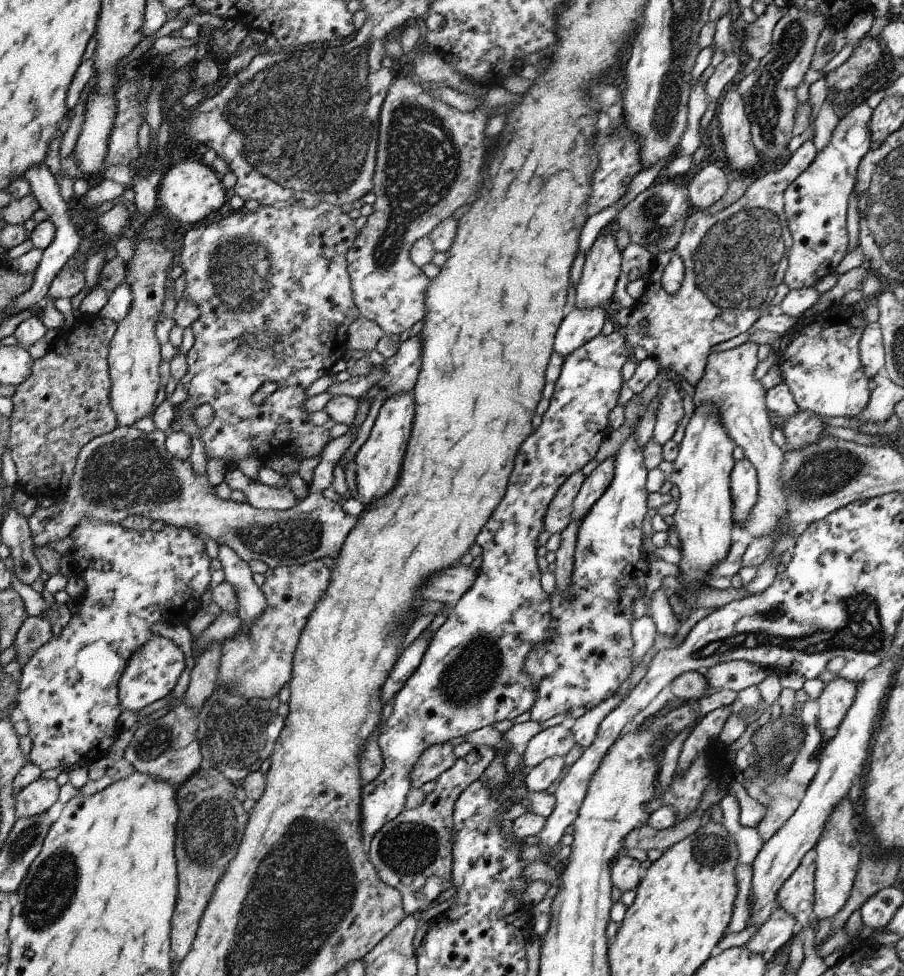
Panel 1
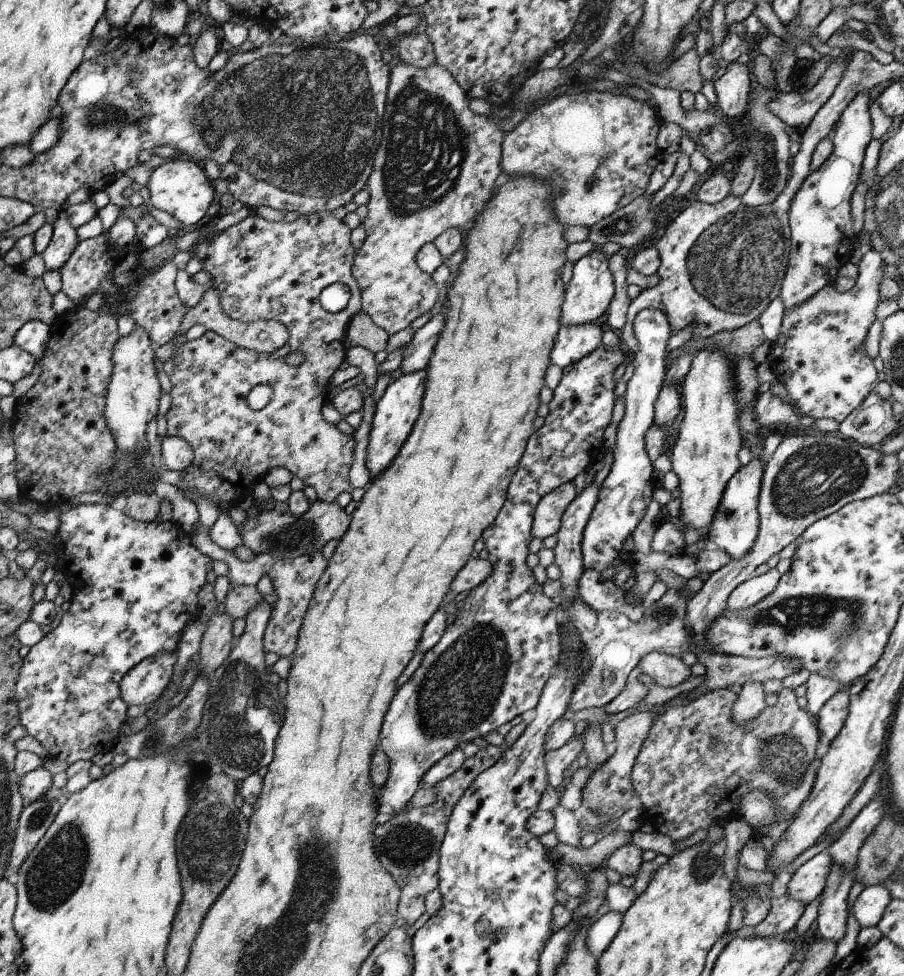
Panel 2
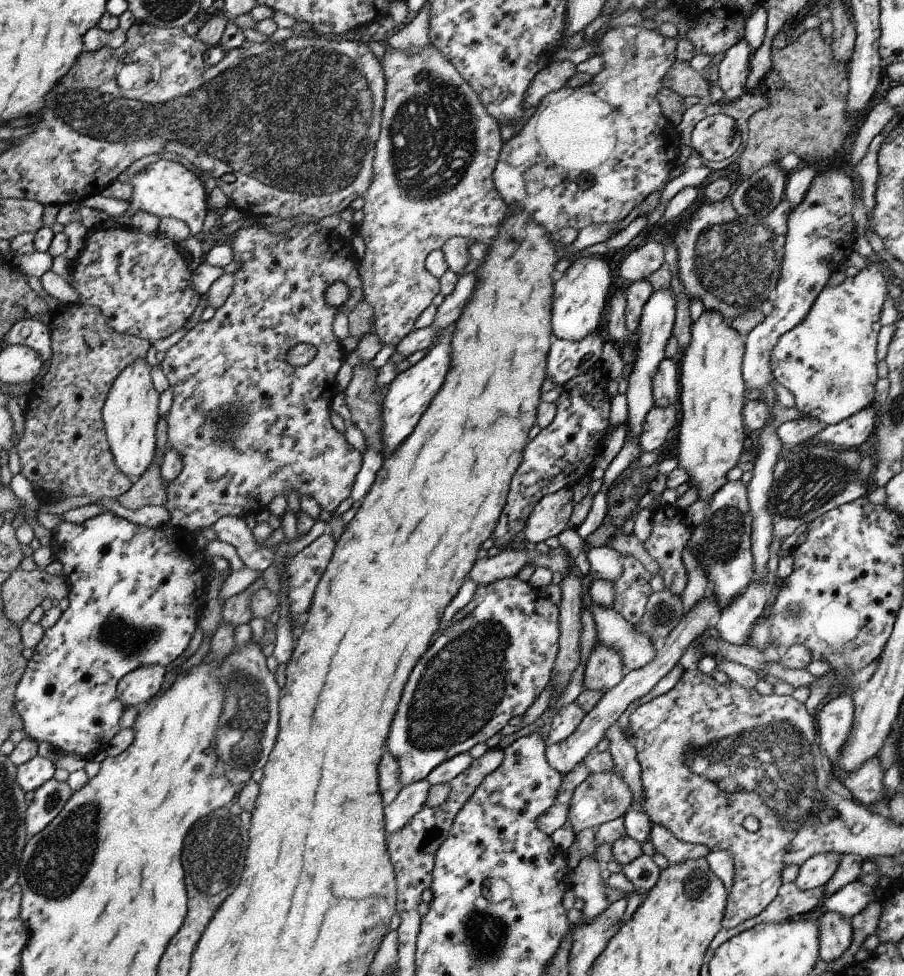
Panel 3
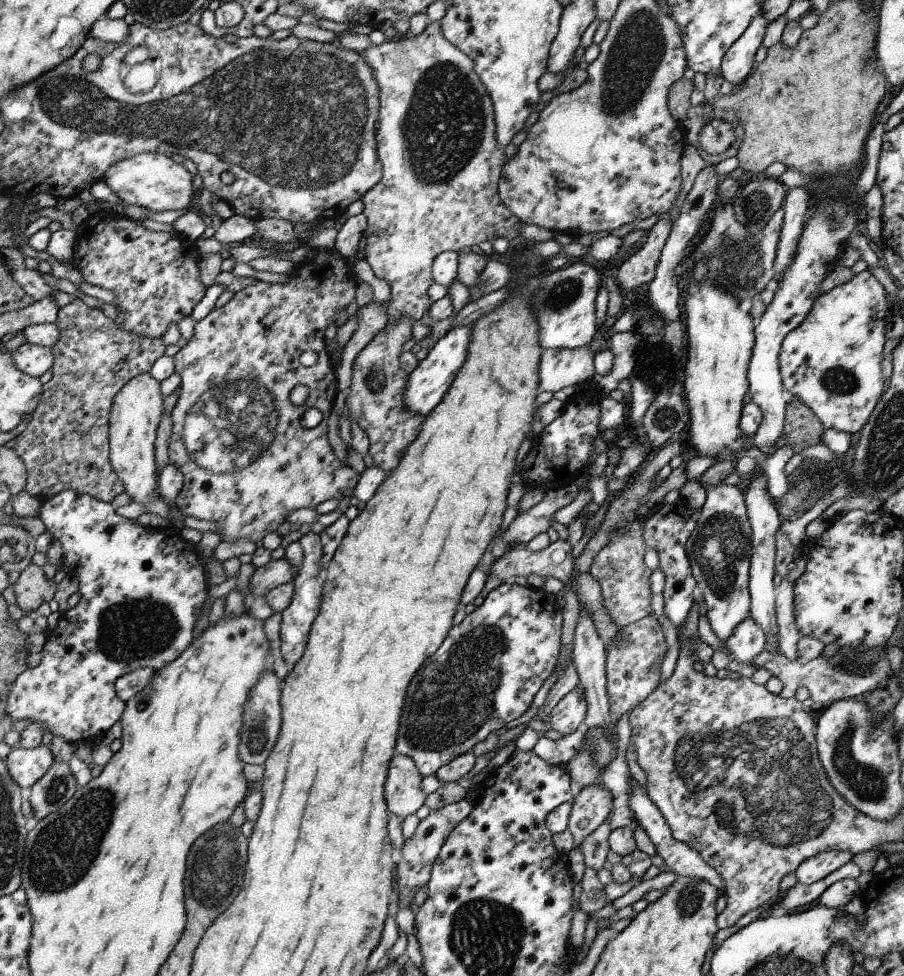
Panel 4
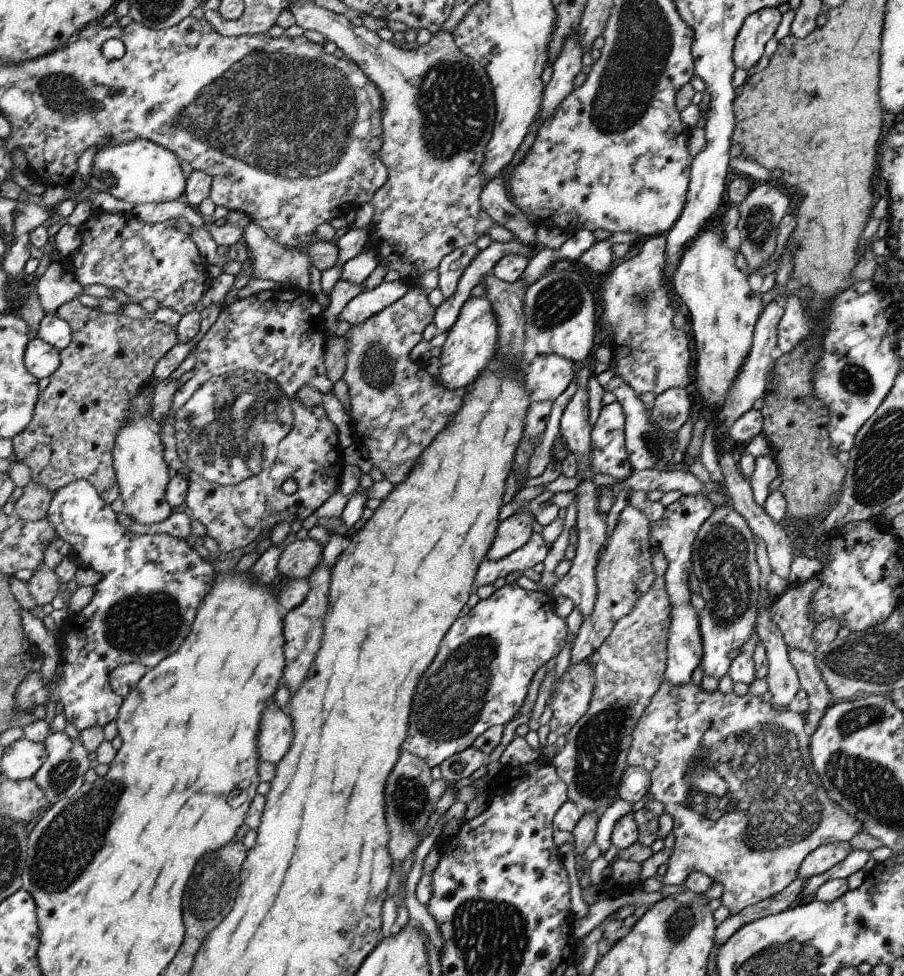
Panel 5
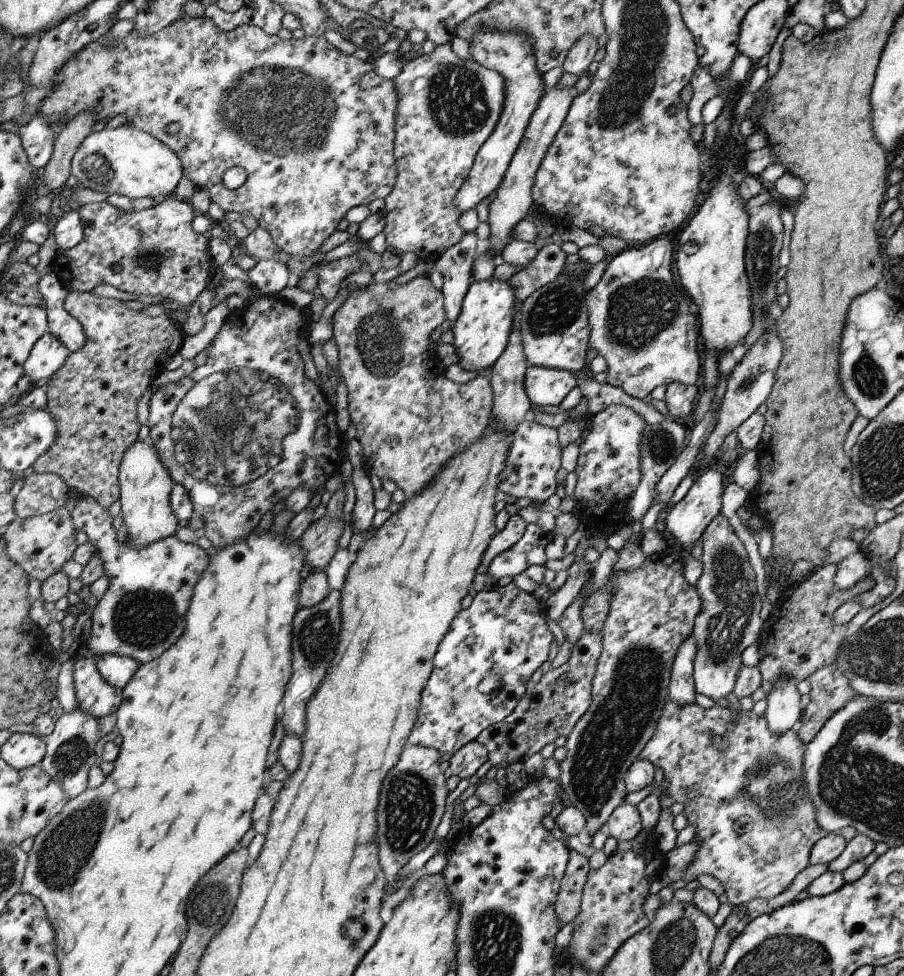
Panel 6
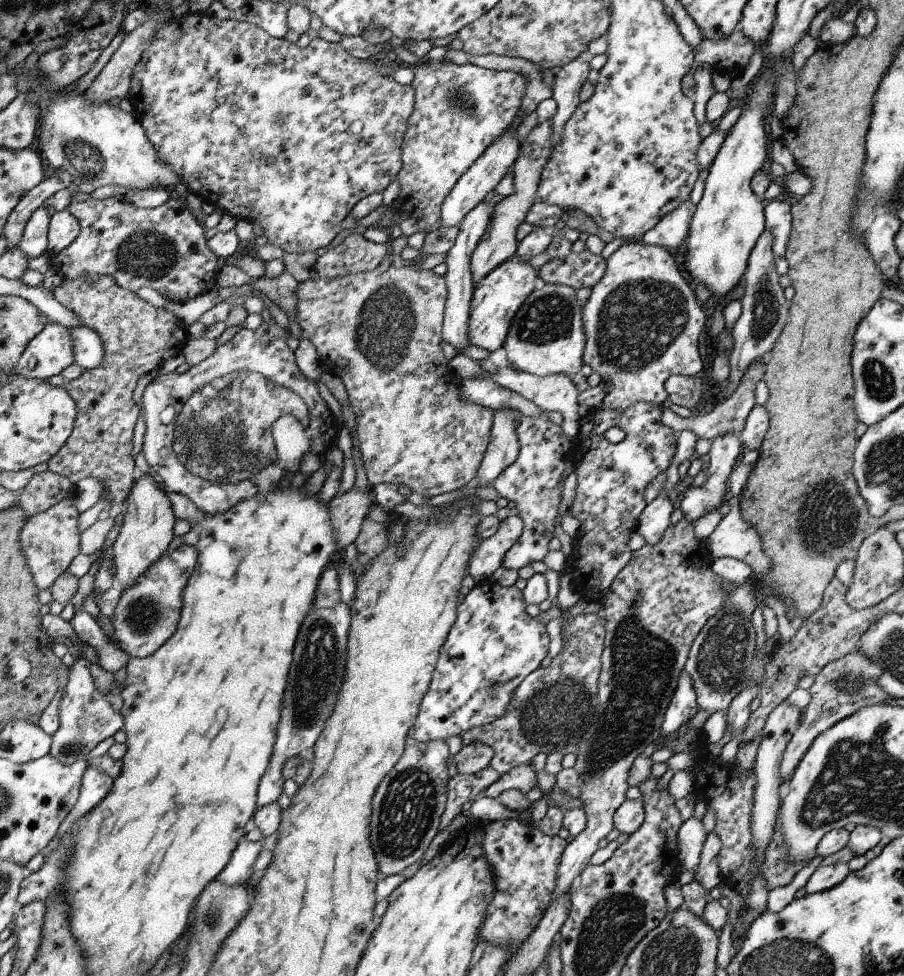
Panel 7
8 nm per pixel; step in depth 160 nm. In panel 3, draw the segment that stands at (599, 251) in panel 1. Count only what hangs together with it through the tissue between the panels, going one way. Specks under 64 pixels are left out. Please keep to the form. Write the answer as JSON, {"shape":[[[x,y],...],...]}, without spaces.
{"shape":[[[600,256],[572,257],[572,264],[565,274],[554,283],[551,325],[553,339],[582,340],[588,334],[596,332],[602,312],[608,307],[608,298],[612,292],[612,277],[608,267],[608,258]]]}

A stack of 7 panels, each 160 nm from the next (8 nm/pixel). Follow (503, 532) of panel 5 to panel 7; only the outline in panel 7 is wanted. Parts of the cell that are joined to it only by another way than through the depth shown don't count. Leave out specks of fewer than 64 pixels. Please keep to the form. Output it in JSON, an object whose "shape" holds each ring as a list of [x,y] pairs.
{"shape":[[[512,515],[501,520],[496,534],[482,540],[470,560],[470,576],[476,584],[492,579],[492,574],[502,566],[506,552],[516,544],[523,533],[523,520]]]}

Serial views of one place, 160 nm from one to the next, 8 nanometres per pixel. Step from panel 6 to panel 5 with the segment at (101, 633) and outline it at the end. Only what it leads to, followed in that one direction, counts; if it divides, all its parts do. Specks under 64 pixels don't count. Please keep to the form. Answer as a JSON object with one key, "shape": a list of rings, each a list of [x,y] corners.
{"shape":[[[80,479],[72,484],[68,484],[61,490],[58,490],[54,493],[47,512],[48,514],[46,514],[45,518],[48,518],[50,524],[54,526],[56,534],[60,537],[60,542],[67,542],[72,546],[71,561],[76,564],[78,568],[90,568],[94,570],[96,574],[102,574],[102,579],[95,585],[96,592],[94,592],[94,597],[90,600],[90,604],[88,604],[78,616],[72,617],[74,619],[74,626],[72,626],[71,617],[69,617],[65,620],[65,623],[59,627],[60,631],[56,633],[57,643],[61,645],[61,651],[59,653],[60,662],[58,663],[58,665],[61,665],[62,667],[60,678],[55,678],[54,680],[50,680],[50,682],[44,682],[44,680],[42,680],[41,672],[30,672],[30,674],[26,676],[26,680],[18,686],[16,692],[16,710],[24,713],[24,710],[28,710],[28,708],[32,708],[33,706],[45,706],[48,702],[55,702],[64,713],[66,721],[72,722],[75,726],[75,730],[82,732],[83,730],[90,728],[90,726],[106,726],[108,722],[112,722],[112,720],[117,719],[120,715],[123,702],[120,695],[112,690],[109,679],[110,672],[112,672],[114,668],[117,668],[122,664],[139,663],[150,670],[159,663],[162,663],[162,660],[164,660],[166,656],[174,654],[174,652],[180,648],[182,642],[186,640],[186,636],[190,634],[192,622],[197,619],[196,610],[198,610],[200,604],[202,604],[206,592],[210,591],[210,584],[208,584],[208,582],[214,582],[214,568],[212,568],[211,562],[204,562],[204,558],[200,558],[200,556],[180,538],[172,538],[172,536],[169,536],[168,534],[144,534],[144,536],[142,536],[142,534],[126,532],[125,528],[118,523],[116,512],[112,510],[109,504],[106,504],[105,500],[102,500],[97,489],[94,488],[89,481]]]}

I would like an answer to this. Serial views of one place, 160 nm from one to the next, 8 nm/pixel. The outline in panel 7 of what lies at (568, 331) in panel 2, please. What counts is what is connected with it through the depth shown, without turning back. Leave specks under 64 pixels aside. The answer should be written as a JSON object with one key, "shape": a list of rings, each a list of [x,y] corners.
{"shape":[[[510,366],[500,367],[496,371],[496,374],[492,376],[496,383],[498,383],[502,388],[507,388],[508,390],[516,392],[525,399],[531,400],[534,404],[537,404],[542,410],[545,410],[546,414],[549,412],[560,412],[562,414],[563,420],[563,431],[570,437],[576,436],[579,431],[579,420],[578,415],[578,392],[574,381],[568,375],[558,373],[553,375],[538,376],[527,373],[526,371],[517,371]]]}

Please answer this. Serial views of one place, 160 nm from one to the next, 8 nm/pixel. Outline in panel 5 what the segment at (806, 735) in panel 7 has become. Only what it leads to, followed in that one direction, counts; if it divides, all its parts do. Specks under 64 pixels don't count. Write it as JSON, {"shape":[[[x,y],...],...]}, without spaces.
{"shape":[[[787,648],[787,650],[790,663],[798,674],[801,689],[804,689],[808,694],[810,707],[804,713],[805,732],[812,736],[820,726],[820,720],[826,710],[838,700],[830,694],[825,680],[822,680],[820,668],[816,666],[814,655],[809,650],[798,648]]]}

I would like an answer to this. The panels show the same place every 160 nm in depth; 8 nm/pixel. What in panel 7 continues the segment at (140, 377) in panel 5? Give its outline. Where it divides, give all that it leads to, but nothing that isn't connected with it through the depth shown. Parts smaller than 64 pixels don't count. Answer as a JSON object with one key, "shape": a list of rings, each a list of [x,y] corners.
{"shape":[[[85,277],[82,279],[75,279],[74,281],[64,278],[62,284],[56,287],[52,293],[58,302],[61,302],[64,306],[66,306],[66,308],[74,310],[74,314],[76,314],[77,318],[81,320],[82,325],[98,333],[98,336],[101,337],[101,341],[105,345],[105,358],[96,368],[93,368],[92,370],[84,370],[82,375],[78,376],[78,378],[70,380],[66,385],[66,390],[71,394],[77,403],[78,414],[76,426],[73,428],[73,432],[69,436],[68,442],[64,444],[64,446],[60,451],[57,452],[56,455],[47,460],[48,470],[68,477],[72,484],[77,484],[82,479],[88,477],[99,480],[103,484],[103,490],[105,491],[105,493],[101,496],[101,499],[108,500],[111,505],[123,504],[123,502],[128,498],[130,489],[133,487],[133,482],[135,481],[135,478],[132,478],[132,472],[134,472],[134,458],[132,458],[132,434],[134,434],[134,426],[136,426],[136,422],[139,421],[138,412],[140,412],[140,408],[138,408],[138,404],[134,402],[134,398],[132,398],[132,392],[134,392],[134,388],[136,388],[136,384],[138,384],[138,380],[140,380],[141,376],[148,374],[148,372],[152,372],[152,370],[159,369],[161,365],[166,362],[166,360],[168,360],[168,358],[178,356],[178,354],[184,351],[186,343],[188,343],[190,339],[190,336],[187,334],[187,326],[184,325],[180,318],[178,318],[174,313],[171,313],[163,308],[156,308],[143,299],[139,298],[135,292],[123,289],[121,286],[118,286],[116,282],[114,282],[113,278],[103,277],[96,281],[92,279],[86,279]]]}

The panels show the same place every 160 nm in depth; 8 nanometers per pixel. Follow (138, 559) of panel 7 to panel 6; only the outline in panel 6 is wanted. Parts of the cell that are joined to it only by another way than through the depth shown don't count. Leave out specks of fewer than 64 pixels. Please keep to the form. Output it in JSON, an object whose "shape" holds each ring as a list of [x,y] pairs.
{"shape":[[[137,440],[137,443],[125,452],[120,464],[120,502],[123,522],[129,536],[128,544],[143,547],[176,534],[174,530],[178,526],[178,520],[175,512],[172,512],[173,508],[170,508],[170,475],[157,448],[149,440]]]}

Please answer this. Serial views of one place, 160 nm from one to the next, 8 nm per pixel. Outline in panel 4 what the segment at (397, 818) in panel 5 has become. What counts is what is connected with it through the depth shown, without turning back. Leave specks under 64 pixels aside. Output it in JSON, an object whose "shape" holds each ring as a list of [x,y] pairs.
{"shape":[[[398,754],[392,758],[384,784],[384,798],[390,813],[403,820],[408,814],[416,813],[428,795],[421,787],[423,778],[409,756]]]}

